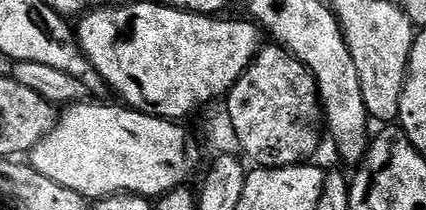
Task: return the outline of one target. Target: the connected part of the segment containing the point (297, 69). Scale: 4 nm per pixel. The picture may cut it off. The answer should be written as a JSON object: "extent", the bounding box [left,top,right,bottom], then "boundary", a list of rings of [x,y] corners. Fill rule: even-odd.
{"extent":[224,45,320,167],"boundary":[[[270,45],[267,51],[266,48],[259,50],[244,74],[234,82],[224,102],[242,146],[241,154],[247,160],[255,159],[258,167],[292,167],[309,160],[306,158],[318,147],[318,127],[314,124],[314,110],[319,110],[320,100],[314,86],[314,76],[284,47]]]}

